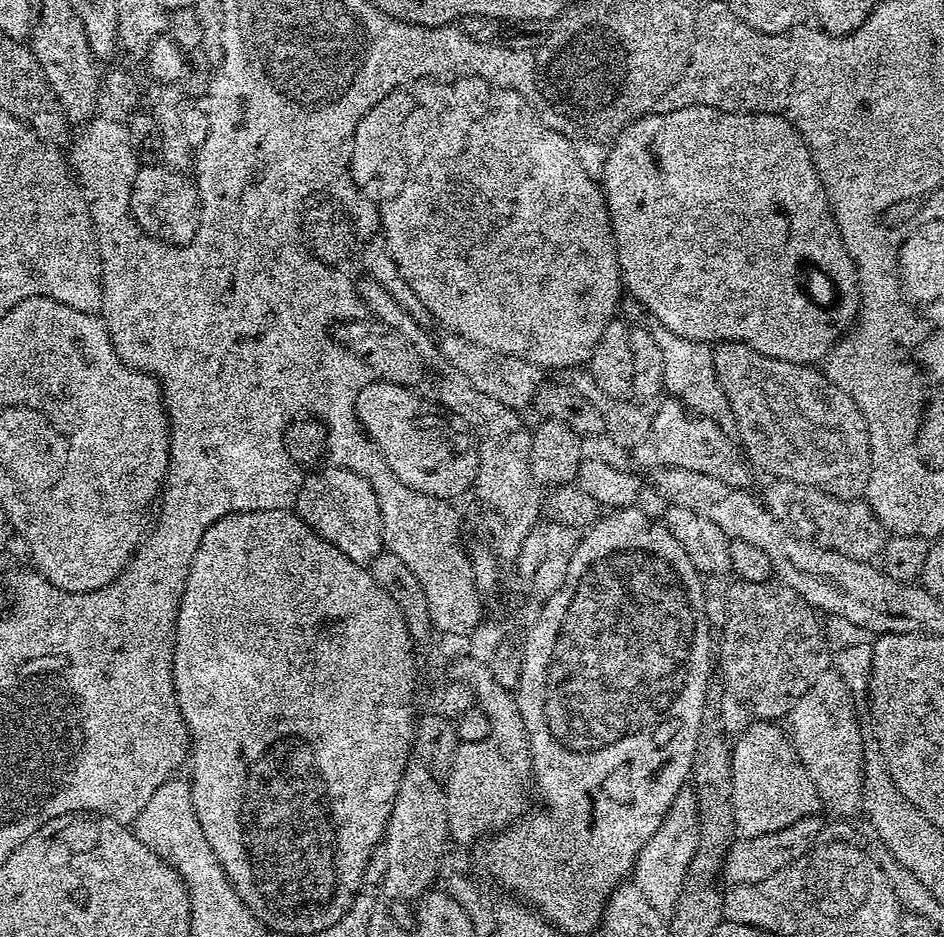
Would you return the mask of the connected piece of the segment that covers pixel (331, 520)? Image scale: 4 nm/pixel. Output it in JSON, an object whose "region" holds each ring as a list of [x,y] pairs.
{"region":[[[335,466],[327,467],[316,470],[321,470],[320,472],[314,474],[310,472],[305,475],[303,485],[296,495],[294,511],[300,520],[306,522],[320,537],[326,538],[338,550],[341,550],[342,554],[346,554],[356,564],[367,565],[378,553],[384,550],[384,527],[382,526],[381,506],[377,494],[370,486],[370,482],[367,482],[366,478],[362,478],[354,471]]]}

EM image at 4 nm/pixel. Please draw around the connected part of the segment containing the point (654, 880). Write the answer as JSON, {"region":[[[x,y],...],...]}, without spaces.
{"region":[[[685,790],[675,796],[662,826],[654,832],[650,841],[642,848],[636,858],[633,869],[634,882],[639,886],[654,910],[665,918],[671,918],[676,909],[690,862],[697,853],[701,838],[700,815],[698,814],[697,798],[693,791]]]}

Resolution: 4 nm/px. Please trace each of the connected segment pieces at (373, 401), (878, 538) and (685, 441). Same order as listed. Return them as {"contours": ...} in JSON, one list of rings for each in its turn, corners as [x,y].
{"contours":[[[[373,379],[361,390],[356,399],[356,417],[360,419],[364,433],[376,443],[376,449],[386,458],[386,466],[414,490],[438,500],[451,501],[451,496],[460,496],[471,489],[476,482],[476,471],[480,461],[480,450],[476,446],[476,437],[472,434],[466,421],[455,416],[453,412],[439,403],[431,404],[428,400],[416,396],[413,389],[403,388],[385,380]]],[[[773,479],[771,483],[772,485],[765,490],[764,496],[762,495],[762,503],[770,510],[770,514],[774,514],[774,518],[778,518],[778,522],[782,522],[782,526],[786,526],[798,538],[811,544],[817,544],[819,548],[829,548],[838,554],[846,554],[846,558],[855,560],[872,562],[883,553],[886,531],[882,522],[875,516],[874,510],[868,505],[867,499],[834,498],[830,494],[826,494],[814,486],[806,486],[802,482]]],[[[675,398],[661,399],[656,406],[656,412],[651,413],[650,434],[634,449],[638,467],[648,468],[647,470],[681,468],[708,474],[735,488],[744,488],[747,485],[750,468],[742,459],[741,449],[734,443],[731,435],[728,437],[715,424],[712,416],[701,416],[685,408]]]]}

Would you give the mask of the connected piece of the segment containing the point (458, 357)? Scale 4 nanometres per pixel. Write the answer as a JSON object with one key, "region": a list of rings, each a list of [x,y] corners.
{"region":[[[444,334],[444,337],[439,337],[438,347],[440,355],[446,361],[449,360],[451,367],[455,371],[466,374],[466,378],[470,378],[470,382],[478,390],[482,390],[482,394],[487,394],[490,398],[494,398],[498,402],[502,402],[502,406],[507,408],[515,408],[524,410],[524,407],[531,405],[536,399],[536,394],[545,387],[546,376],[545,369],[540,368],[537,364],[526,362],[522,358],[514,358],[510,354],[502,354],[498,350],[490,350],[490,346],[478,346],[478,342],[470,342],[466,338],[455,334]]]}

